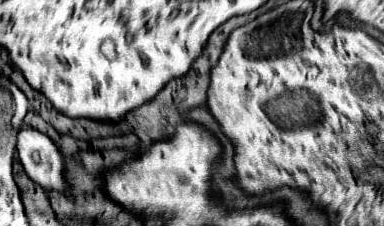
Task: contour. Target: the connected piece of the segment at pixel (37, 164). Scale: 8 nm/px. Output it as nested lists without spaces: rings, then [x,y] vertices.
[[[23,129],[17,139],[19,159],[25,173],[43,189],[65,193],[69,189],[65,181],[65,157],[55,141],[39,129]]]

